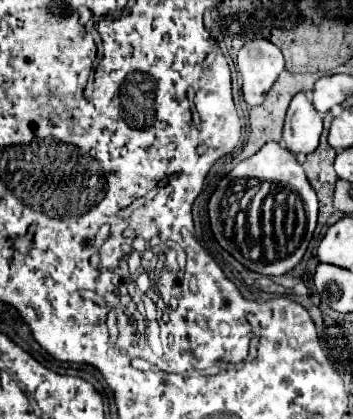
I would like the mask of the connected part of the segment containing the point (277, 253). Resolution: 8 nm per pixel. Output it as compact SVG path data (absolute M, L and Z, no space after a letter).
M267 142L257 154L239 162L209 198L209 226L223 250L257 274L283 276L303 258L317 224L317 194L295 154Z

